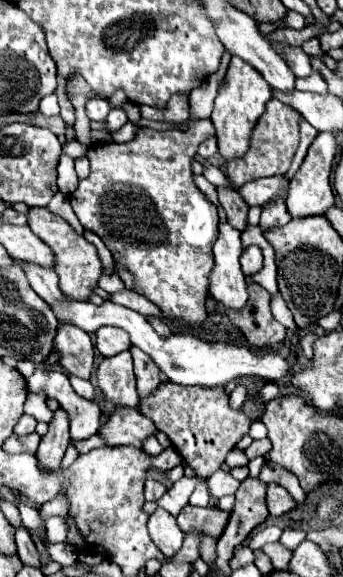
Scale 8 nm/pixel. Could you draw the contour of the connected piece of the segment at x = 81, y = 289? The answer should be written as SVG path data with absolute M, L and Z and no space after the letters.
M30 208L28 226L54 252L54 272L60 278L60 290L72 300L88 300L102 276L102 262L98 258L96 246L90 244L84 236L76 234L76 230L68 226L68 222L64 222L60 216L50 214L46 208Z

